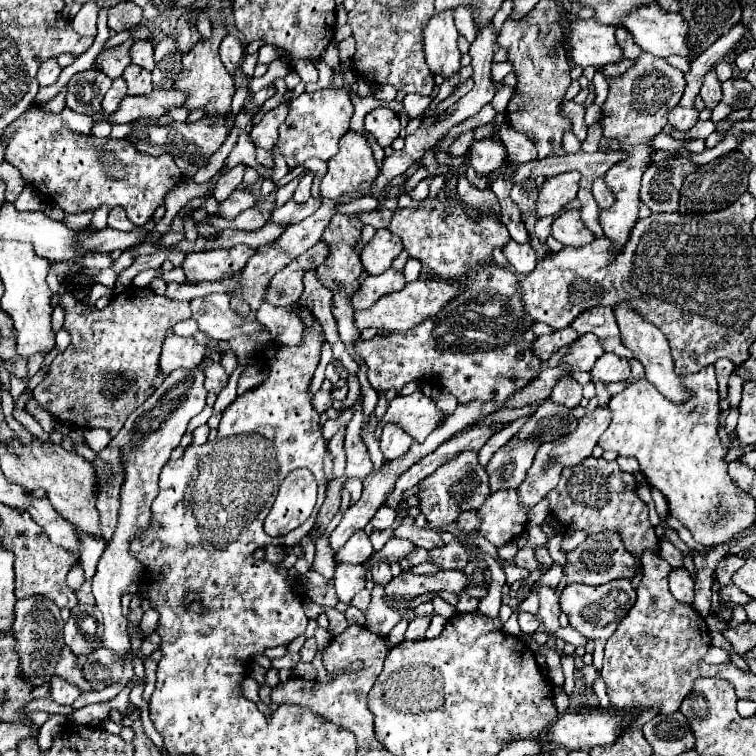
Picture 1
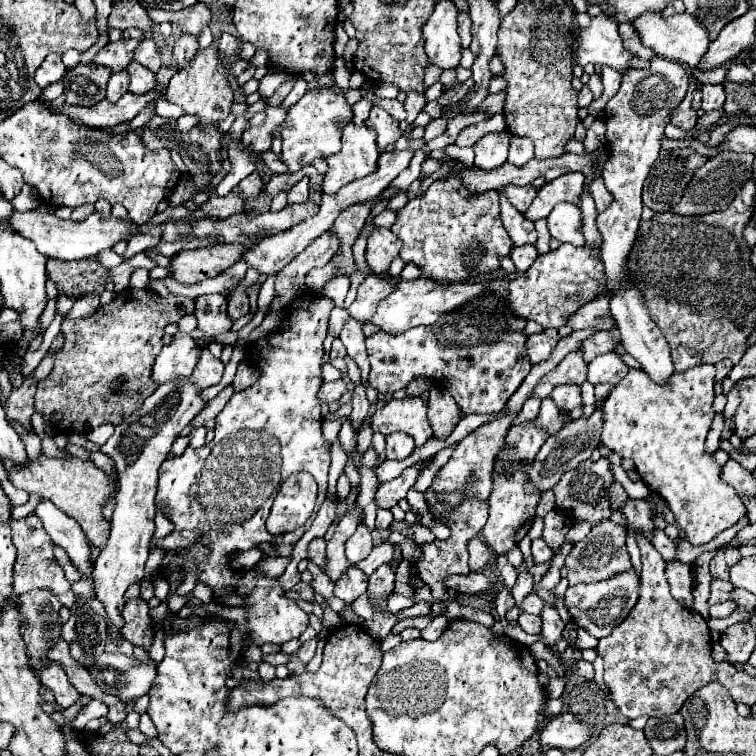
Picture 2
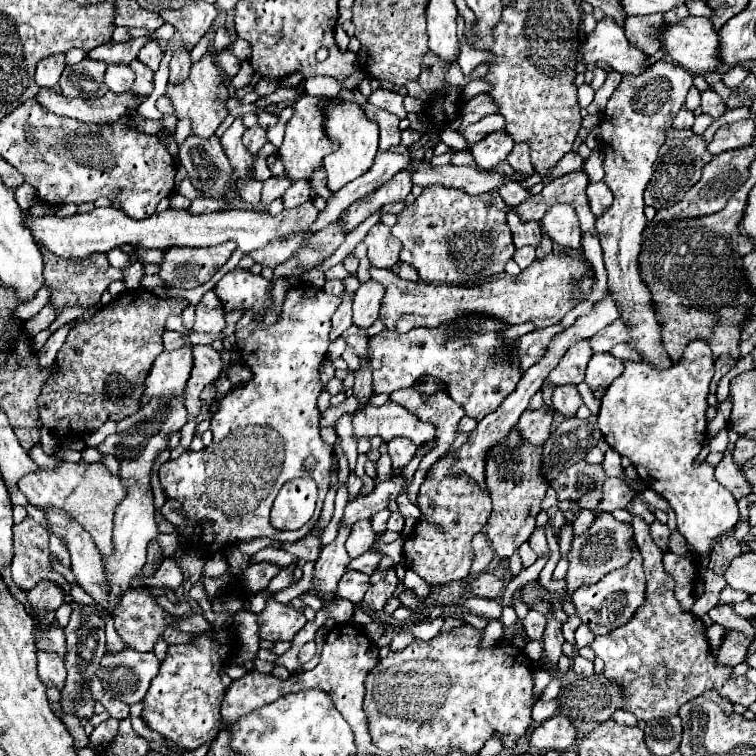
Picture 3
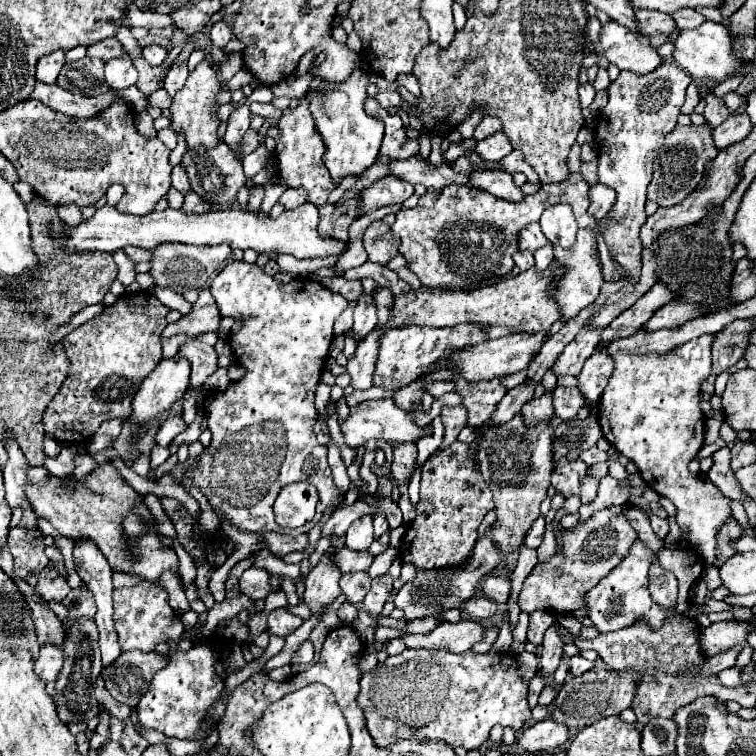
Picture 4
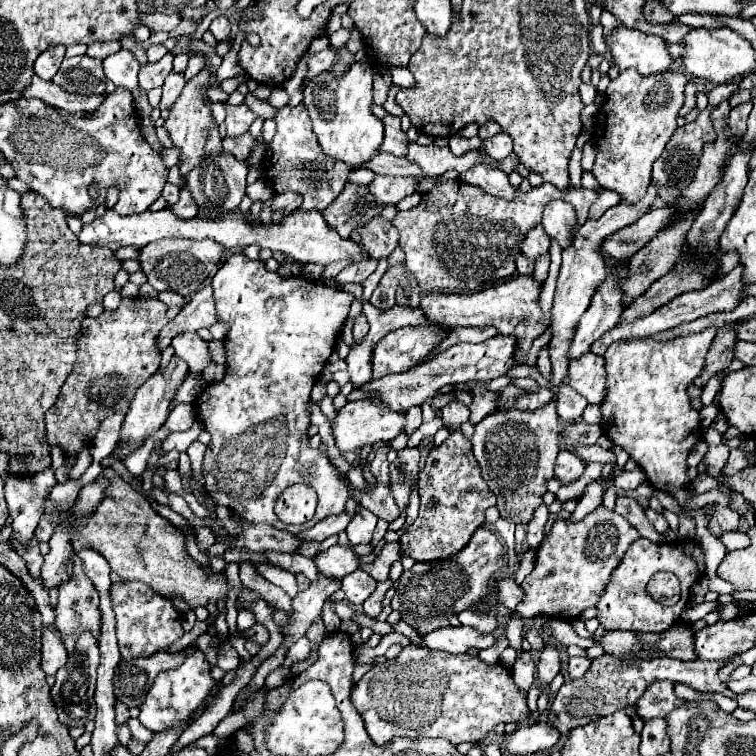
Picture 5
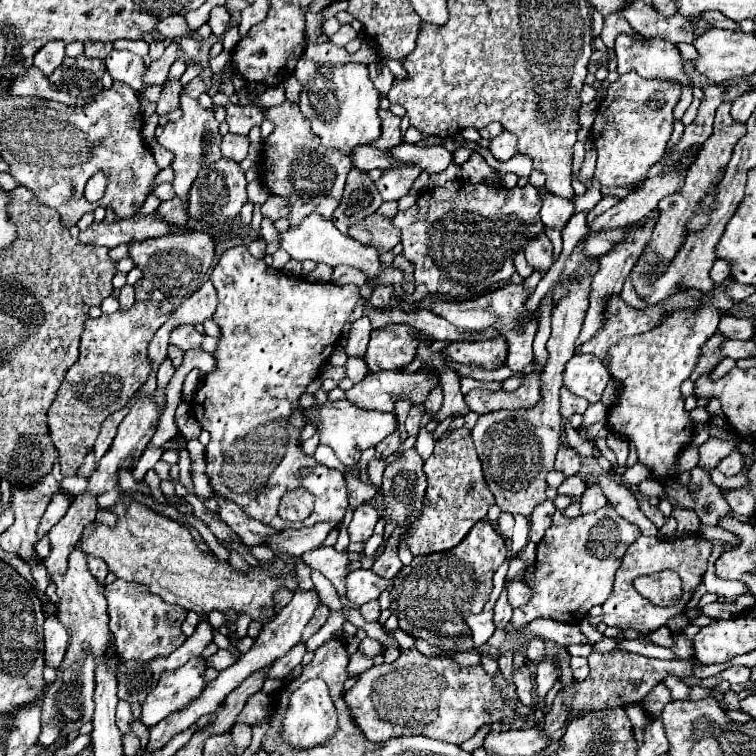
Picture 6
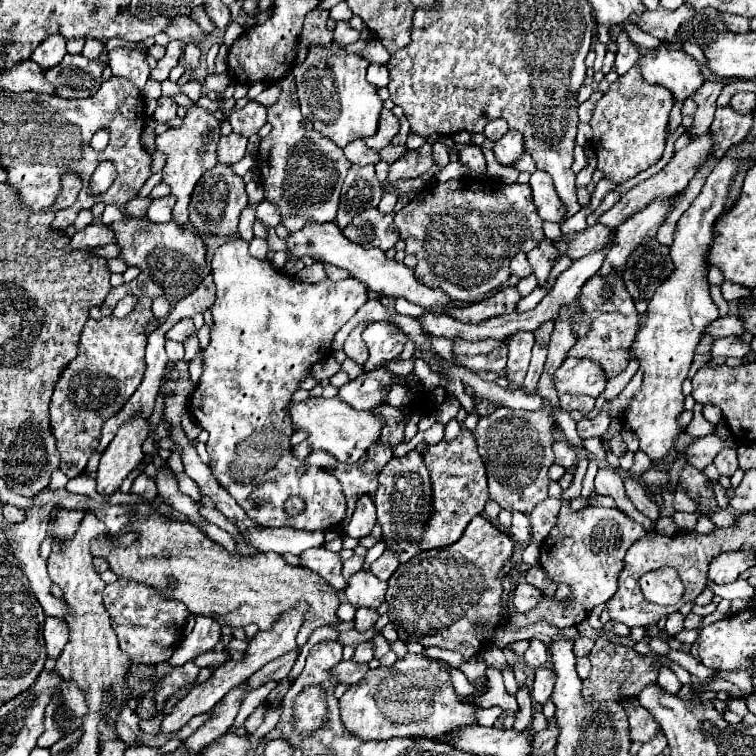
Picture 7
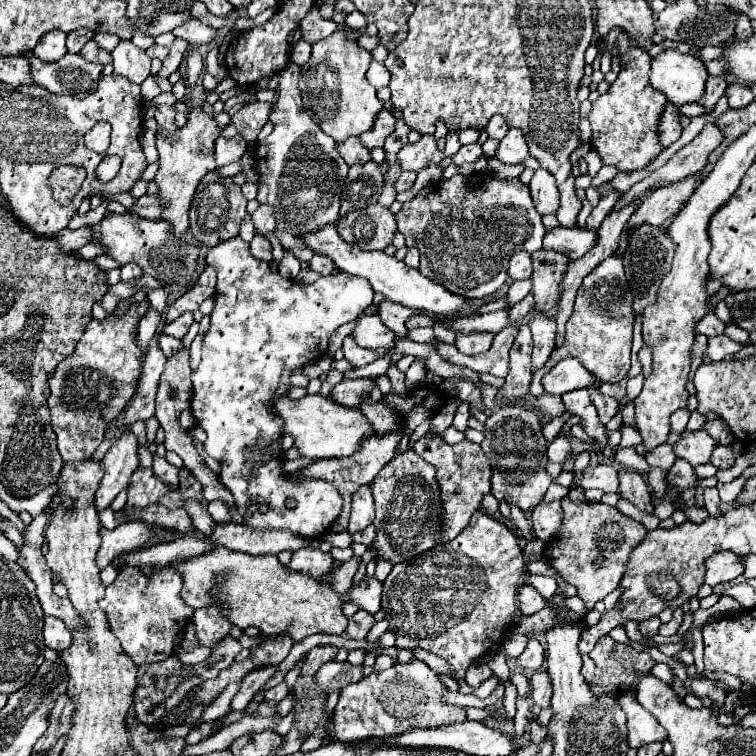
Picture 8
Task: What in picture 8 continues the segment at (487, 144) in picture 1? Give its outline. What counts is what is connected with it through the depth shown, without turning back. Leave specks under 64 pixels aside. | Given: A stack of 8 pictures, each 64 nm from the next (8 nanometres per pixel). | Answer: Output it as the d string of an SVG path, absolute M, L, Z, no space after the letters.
M510 128L508 134L500 140L494 156L504 164L520 164L520 162L524 162L524 158L528 158L528 146L526 146L522 130Z

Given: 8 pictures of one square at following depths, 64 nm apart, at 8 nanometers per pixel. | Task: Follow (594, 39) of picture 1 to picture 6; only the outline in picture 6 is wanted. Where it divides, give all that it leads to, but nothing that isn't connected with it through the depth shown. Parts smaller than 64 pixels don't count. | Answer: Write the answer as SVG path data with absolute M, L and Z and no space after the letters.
M618 34L614 54L618 58L618 74L636 70L642 78L670 78L688 84L680 52L664 38L640 42L632 34Z

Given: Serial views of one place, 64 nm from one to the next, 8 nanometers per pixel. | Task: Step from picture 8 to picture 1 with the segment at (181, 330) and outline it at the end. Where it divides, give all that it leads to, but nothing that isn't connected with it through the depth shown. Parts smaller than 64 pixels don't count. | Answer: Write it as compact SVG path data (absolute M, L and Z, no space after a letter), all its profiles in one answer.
M204 358L204 362L200 366L206 372L206 382L204 382L206 390L214 392L214 394L220 394L220 390L226 388L226 384L228 384L228 374L224 372L222 364L218 364L218 362L210 360L210 358Z

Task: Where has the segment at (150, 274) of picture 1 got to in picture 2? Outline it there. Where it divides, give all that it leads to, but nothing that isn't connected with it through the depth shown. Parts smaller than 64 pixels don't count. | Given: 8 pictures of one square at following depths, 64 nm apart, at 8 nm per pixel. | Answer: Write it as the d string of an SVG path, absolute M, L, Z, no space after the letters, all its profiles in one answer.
M138 268L138 270L132 274L132 278L130 278L130 286L132 286L132 288L146 288L146 286L148 286L148 278L150 278L148 270Z

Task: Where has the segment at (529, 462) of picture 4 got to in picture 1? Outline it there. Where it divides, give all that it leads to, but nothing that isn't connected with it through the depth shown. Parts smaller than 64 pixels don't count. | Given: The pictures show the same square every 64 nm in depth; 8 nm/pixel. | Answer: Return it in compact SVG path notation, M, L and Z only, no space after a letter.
M500 490L478 508L478 518L478 534L500 546L516 540L524 532L528 510L520 508L516 490Z

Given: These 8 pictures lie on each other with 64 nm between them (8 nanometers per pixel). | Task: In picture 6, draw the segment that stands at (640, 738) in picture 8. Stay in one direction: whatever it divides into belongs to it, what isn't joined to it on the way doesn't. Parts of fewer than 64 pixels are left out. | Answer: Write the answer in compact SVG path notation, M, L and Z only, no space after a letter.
M640 704L638 706L628 706L626 714L628 714L628 718L630 718L630 722L632 722L634 728L646 728L650 724L650 718L644 714L644 710L642 710Z

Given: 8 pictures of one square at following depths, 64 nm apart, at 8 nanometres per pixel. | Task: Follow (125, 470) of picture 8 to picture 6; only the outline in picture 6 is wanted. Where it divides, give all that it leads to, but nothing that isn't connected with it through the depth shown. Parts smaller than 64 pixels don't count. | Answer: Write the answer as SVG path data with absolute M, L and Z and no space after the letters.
M150 394L150 398L142 398L142 402L136 402L132 408L130 408L130 414L122 420L120 428L118 428L118 434L114 438L114 444L112 448L106 452L106 456L100 460L100 466L98 470L88 478L88 486L118 486L118 468L120 466L130 466L130 462L138 460L144 452L144 448L148 446L148 442L152 440L154 432L156 432L156 426L158 426L158 418L160 418L162 412L158 412L158 406L156 406L156 400L154 400L154 394Z

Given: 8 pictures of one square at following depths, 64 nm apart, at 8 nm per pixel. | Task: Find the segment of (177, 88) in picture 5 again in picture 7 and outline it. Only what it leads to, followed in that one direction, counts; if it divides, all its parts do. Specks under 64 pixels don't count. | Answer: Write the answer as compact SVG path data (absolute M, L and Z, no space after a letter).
M162 96L158 100L158 108L154 112L154 120L156 122L168 122L176 116L176 110L178 110L178 104L174 102L172 96Z

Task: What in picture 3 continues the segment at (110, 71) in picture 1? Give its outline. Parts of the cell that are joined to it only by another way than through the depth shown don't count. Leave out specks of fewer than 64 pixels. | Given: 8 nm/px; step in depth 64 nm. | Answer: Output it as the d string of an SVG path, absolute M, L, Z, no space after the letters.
M132 38L128 42L108 42L90 50L88 56L92 60L102 60L106 64L130 64L146 40L148 38Z

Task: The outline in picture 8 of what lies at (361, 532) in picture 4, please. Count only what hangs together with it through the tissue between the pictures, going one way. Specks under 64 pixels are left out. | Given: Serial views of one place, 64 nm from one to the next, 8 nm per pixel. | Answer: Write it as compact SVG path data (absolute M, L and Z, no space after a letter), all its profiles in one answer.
M362 486L352 498L352 514L350 514L348 532L350 534L362 532L372 522L374 522L374 498L370 492L370 486Z

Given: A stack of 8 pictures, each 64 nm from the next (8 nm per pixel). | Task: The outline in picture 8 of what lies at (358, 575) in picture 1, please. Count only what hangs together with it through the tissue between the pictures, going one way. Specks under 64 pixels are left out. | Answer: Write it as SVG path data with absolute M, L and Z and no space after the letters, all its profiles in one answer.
M364 576L358 586L350 586L348 596L350 596L350 602L354 602L358 608L370 614L376 614L380 610L382 584L374 576Z

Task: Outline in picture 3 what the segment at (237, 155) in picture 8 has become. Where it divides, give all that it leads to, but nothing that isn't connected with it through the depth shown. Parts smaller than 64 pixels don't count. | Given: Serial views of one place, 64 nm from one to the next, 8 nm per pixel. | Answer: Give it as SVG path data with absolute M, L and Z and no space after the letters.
M260 126L248 128L248 130L242 134L242 142L244 142L244 146L246 146L252 154L256 154L256 152L268 142L268 138L266 138L266 130L260 128Z

